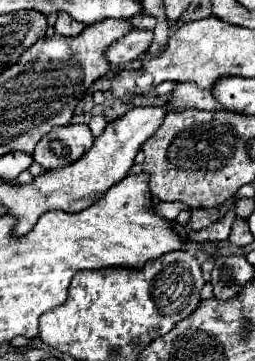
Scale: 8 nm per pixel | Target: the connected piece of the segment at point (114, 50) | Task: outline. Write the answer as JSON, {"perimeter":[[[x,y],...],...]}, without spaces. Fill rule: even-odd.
{"perimeter":[[[130,30],[126,36],[118,38],[116,44],[112,44],[106,50],[106,58],[112,68],[122,68],[130,62],[134,62],[140,54],[148,50],[152,42],[152,32],[150,30]]]}

